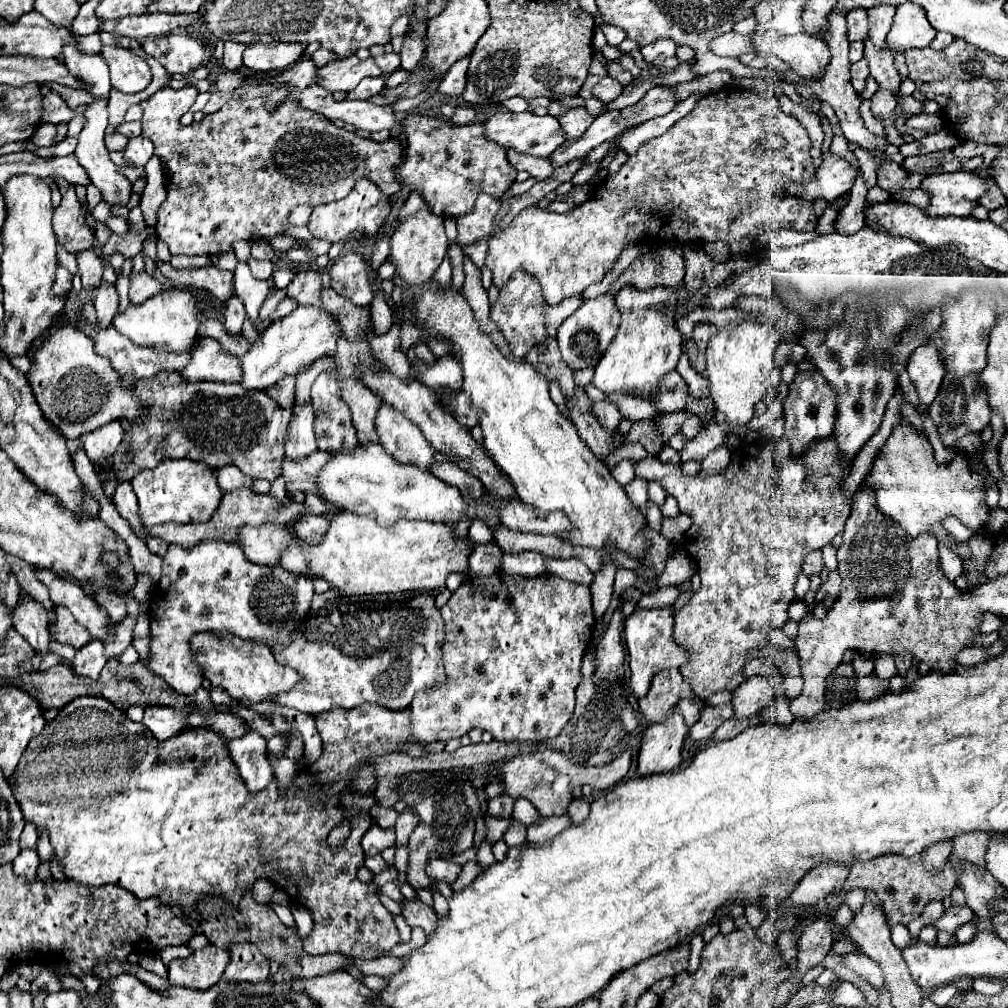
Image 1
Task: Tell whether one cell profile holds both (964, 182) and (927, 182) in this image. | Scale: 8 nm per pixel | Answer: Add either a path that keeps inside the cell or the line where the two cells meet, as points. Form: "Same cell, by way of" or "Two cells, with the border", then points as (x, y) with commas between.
Same cell, by way of (954, 188)

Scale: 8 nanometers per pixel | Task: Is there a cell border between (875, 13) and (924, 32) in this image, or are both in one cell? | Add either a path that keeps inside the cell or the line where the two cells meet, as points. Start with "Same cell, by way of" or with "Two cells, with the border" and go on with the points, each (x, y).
Two cells, with the border (889, 50), (887, 44), (887, 36), (890, 32), (890, 29), (892, 28), (893, 18), (897, 8)

